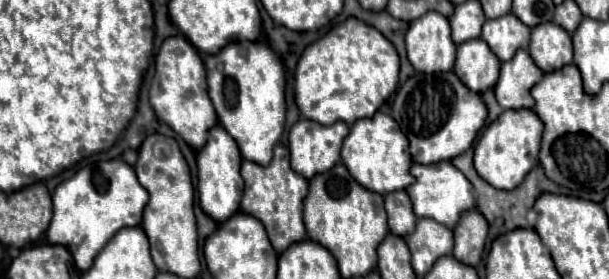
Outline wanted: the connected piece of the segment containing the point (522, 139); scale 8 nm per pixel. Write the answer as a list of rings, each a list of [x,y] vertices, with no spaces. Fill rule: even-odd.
[[[505,110],[493,124],[489,124],[475,144],[475,168],[483,180],[499,190],[513,190],[521,184],[527,172],[537,164],[543,126],[533,110]]]

